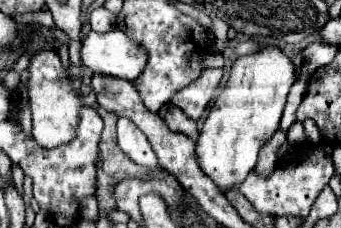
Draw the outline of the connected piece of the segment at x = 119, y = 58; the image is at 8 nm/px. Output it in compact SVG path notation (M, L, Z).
M115 28L107 34L89 32L81 40L81 60L93 72L135 80L145 70L149 56L135 40Z

